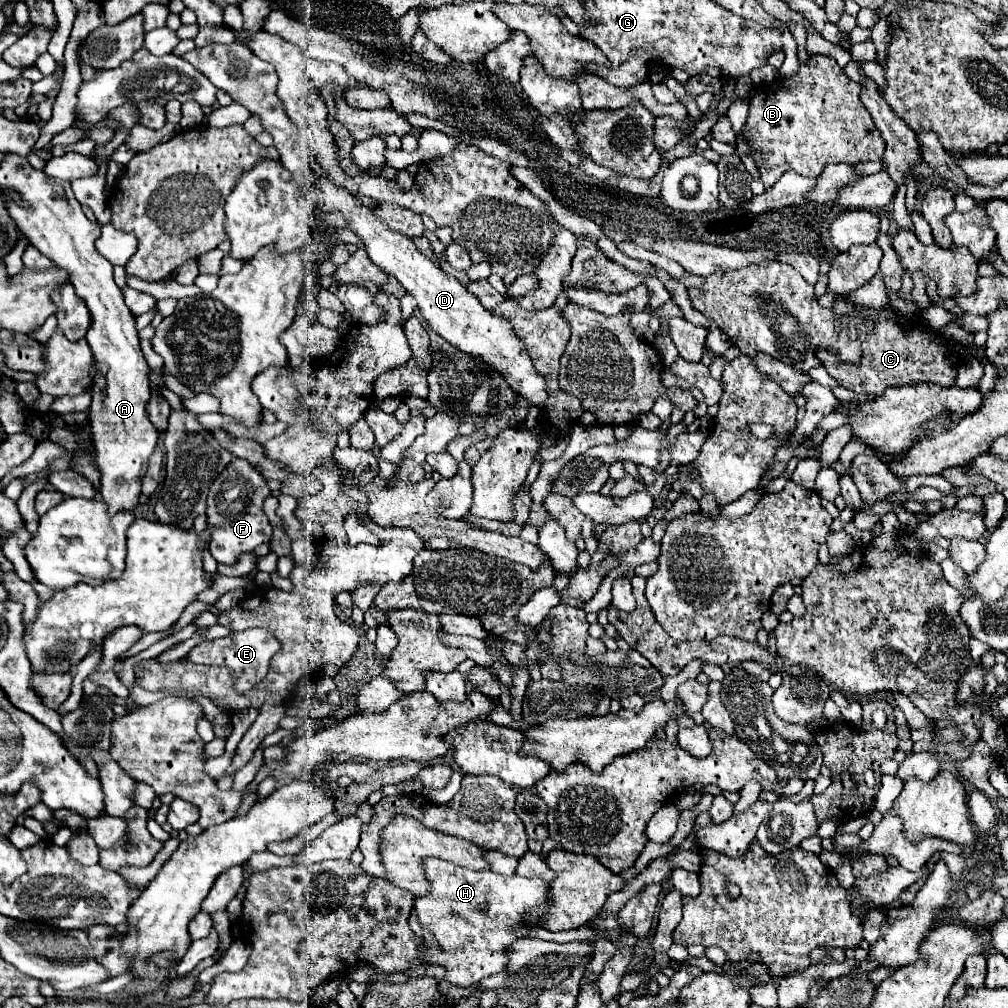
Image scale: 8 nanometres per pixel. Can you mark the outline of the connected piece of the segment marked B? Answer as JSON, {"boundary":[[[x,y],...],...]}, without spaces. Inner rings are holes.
{"boundary":[[[813,54],[797,74],[779,78],[769,88],[751,94],[743,136],[751,154],[761,154],[763,170],[759,174],[765,188],[773,186],[787,170],[817,178],[827,164],[881,160],[885,142],[861,104],[859,92],[861,86],[849,80],[833,58]]]}

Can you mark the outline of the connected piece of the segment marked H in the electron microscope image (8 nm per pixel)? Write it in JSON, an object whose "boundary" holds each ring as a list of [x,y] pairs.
{"boundary":[[[427,858],[423,870],[431,888],[425,896],[415,898],[409,916],[409,926],[423,946],[417,958],[443,966],[445,980],[461,988],[471,988],[481,978],[505,970],[505,948],[513,942],[513,933],[518,934],[517,939],[528,937],[525,922],[529,914],[535,908],[545,914],[549,908],[547,884],[537,878],[501,876],[491,870],[475,872],[439,858]]]}

